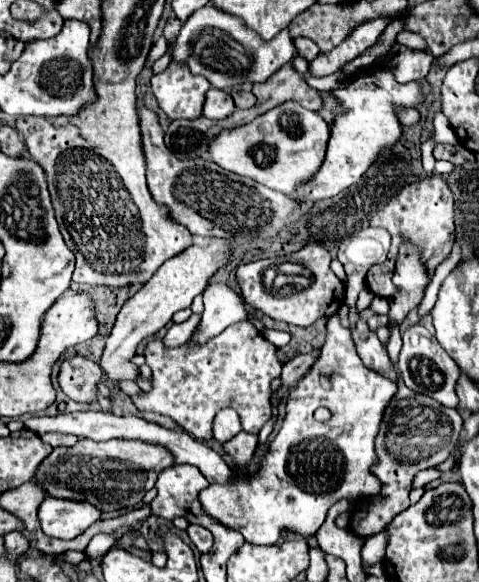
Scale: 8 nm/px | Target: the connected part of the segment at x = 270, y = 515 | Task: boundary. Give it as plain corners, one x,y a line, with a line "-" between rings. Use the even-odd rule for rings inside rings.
338,312
328,318
326,327
326,344
320,350
320,358
310,368
310,372
294,386
294,390
290,390
286,418
278,436
270,444
270,452
262,458
260,470
250,474
248,482
240,482
232,474
232,482
210,484
208,488
198,492
202,510
220,524
238,530
250,544
276,544
280,540
280,532
286,528
302,536
316,534
316,530
324,524
328,508
338,500
362,500
380,492
380,480
372,472
372,466
378,464
374,444
384,418
384,410
396,394
396,384
380,374
374,374
374,370
362,364
356,354
352,334
348,328
342,326
-
318,406
326,406
328,410
332,410
332,418
328,422
314,420
312,414

